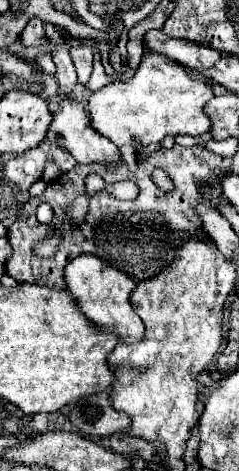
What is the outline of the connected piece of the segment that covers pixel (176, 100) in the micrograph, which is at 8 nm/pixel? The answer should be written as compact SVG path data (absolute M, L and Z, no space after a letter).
M146 52L142 56L142 62L136 70L136 74L126 80L126 82L112 82L104 86L102 90L96 90L88 98L88 114L92 118L92 128L110 138L116 146L122 144L132 144L132 140L140 140L142 146L148 146L152 142L160 142L166 134L178 136L178 134L188 134L188 136L200 136L210 132L210 116L204 112L206 102L214 98L214 90L210 82L198 82L190 76L190 70L178 62L170 62L170 58L162 58L162 54Z

